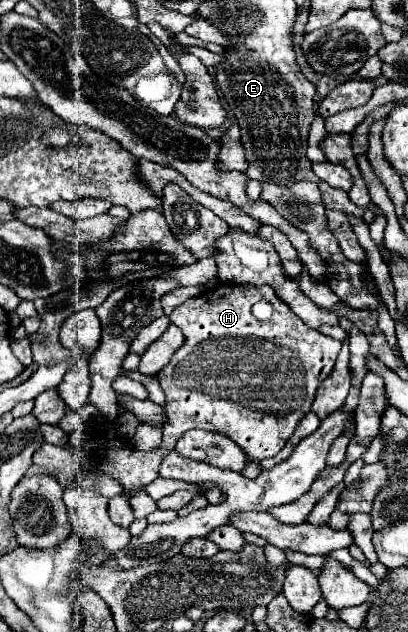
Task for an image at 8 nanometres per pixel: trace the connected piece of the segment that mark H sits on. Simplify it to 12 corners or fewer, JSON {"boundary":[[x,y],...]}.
{"boundary":[[273,287],[179,305],[157,375],[163,447],[87,423],[99,469],[139,489],[187,429],[275,457],[341,341]]}

